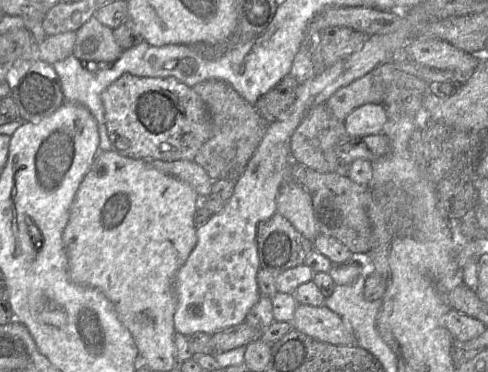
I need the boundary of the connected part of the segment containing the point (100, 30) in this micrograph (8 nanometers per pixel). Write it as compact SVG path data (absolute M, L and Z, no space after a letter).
M94 16L75 33L72 55L81 62L113 64L123 52L114 39L113 30Z

